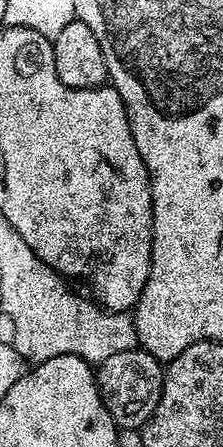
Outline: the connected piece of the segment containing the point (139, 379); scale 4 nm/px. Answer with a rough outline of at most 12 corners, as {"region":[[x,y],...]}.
{"region":[[141,348],[96,366],[119,428],[141,430],[160,404],[163,363]]}

